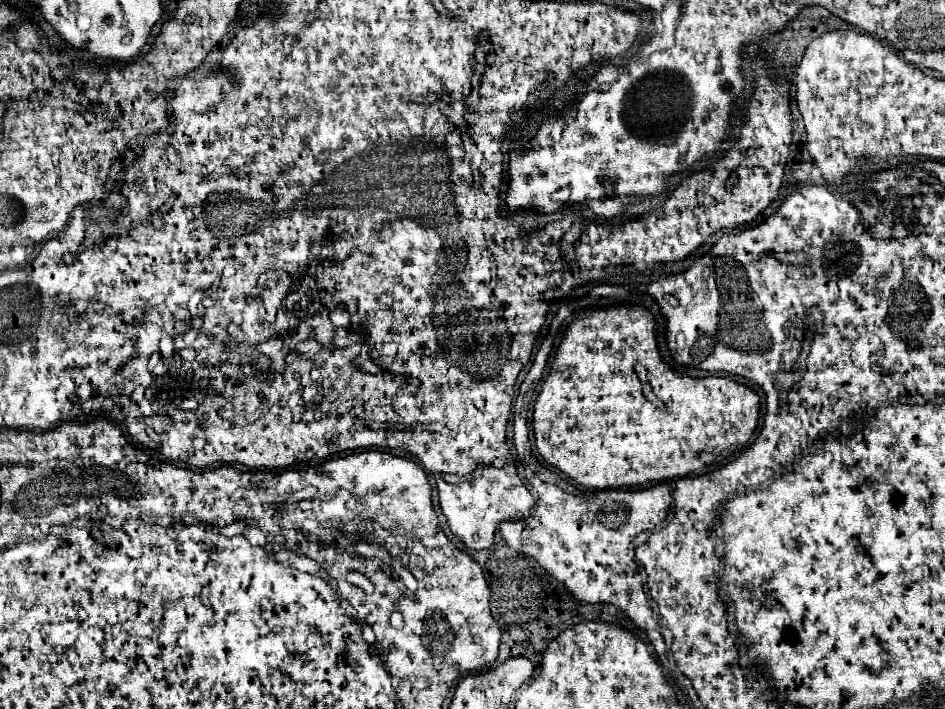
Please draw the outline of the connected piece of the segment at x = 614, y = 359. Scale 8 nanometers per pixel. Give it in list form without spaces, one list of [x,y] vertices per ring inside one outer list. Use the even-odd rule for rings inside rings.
[[[615,304],[587,310],[561,332],[551,370],[543,380],[543,388],[533,406],[533,434],[543,460],[583,487],[605,490],[687,476],[705,466],[697,456],[699,452],[722,452],[716,461],[721,464],[729,462],[747,449],[743,444],[757,428],[761,408],[759,396],[731,378],[691,378],[671,368],[659,356],[655,326],[655,316],[647,306]],[[636,363],[647,368],[647,380],[652,388],[649,392],[643,391],[642,382],[637,378]],[[657,398],[667,404],[667,412],[657,408]]]

